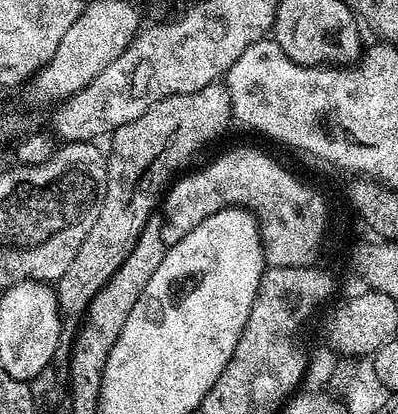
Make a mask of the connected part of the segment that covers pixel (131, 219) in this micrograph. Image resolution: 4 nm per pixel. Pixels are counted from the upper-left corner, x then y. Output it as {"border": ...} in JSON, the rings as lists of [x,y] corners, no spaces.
{"border":[[[216,82],[192,93],[162,98],[139,118],[110,133],[111,152],[109,148],[106,153],[107,185],[97,222],[93,222],[89,234],[85,234],[81,246],[75,248],[74,257],[64,263],[55,288],[59,311],[64,317],[82,317],[101,286],[105,286],[105,282],[113,278],[117,266],[129,258],[129,250],[133,250],[137,238],[148,227],[151,211],[154,208],[156,211],[165,189],[180,171],[178,168],[198,148],[217,139],[232,120],[227,89]]]}

